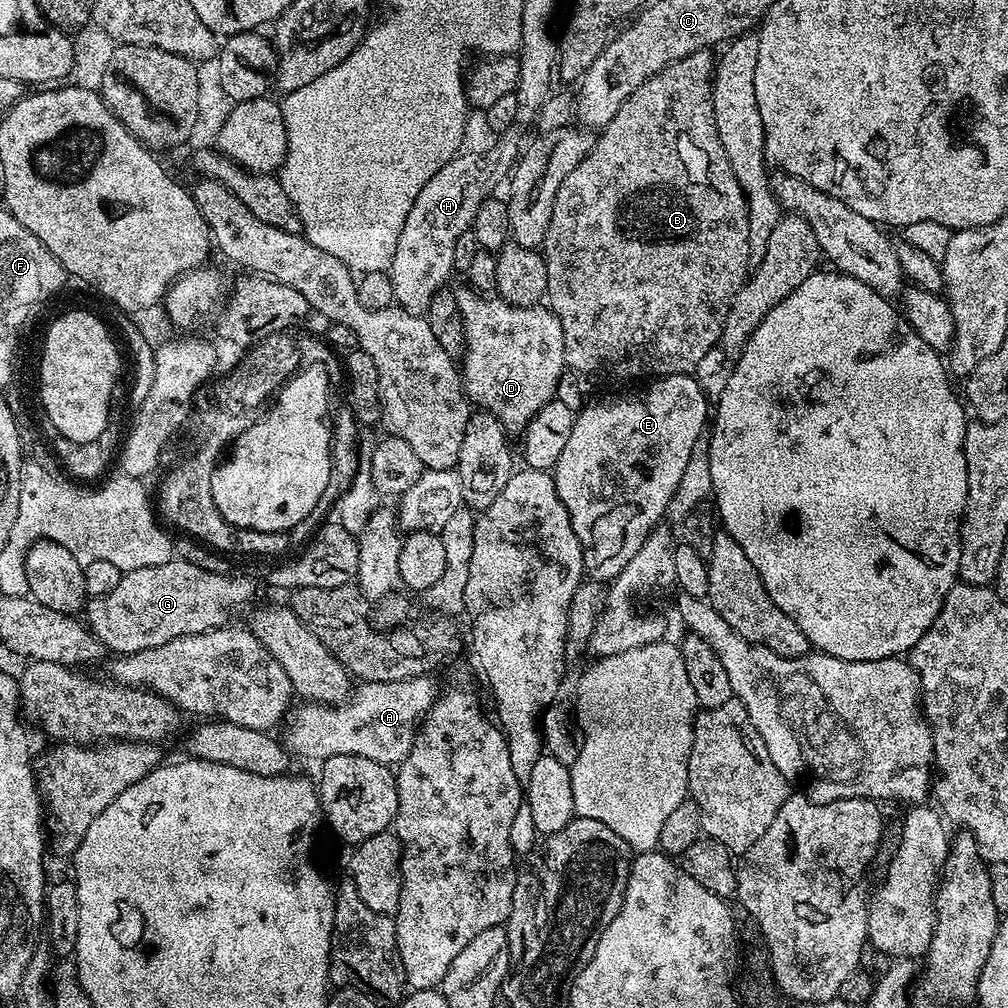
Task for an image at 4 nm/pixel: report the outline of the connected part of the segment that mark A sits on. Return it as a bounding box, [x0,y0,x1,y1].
[283,675,438,765]

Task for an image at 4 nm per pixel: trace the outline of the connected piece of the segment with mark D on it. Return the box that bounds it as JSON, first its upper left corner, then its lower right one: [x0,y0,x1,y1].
[455,287,565,433]

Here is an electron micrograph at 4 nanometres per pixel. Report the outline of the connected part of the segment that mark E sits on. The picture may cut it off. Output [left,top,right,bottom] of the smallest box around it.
[554,375,710,582]

